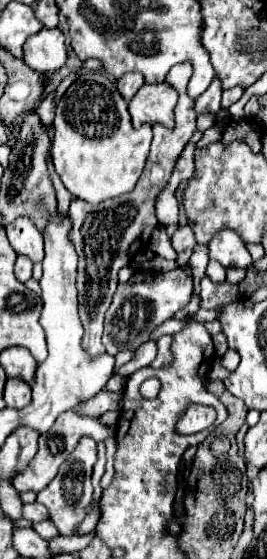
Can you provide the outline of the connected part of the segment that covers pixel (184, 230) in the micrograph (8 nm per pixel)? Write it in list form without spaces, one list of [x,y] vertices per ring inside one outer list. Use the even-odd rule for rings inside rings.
[[[188,224],[180,226],[180,228],[176,230],[176,234],[172,236],[172,248],[176,250],[176,264],[178,264],[178,266],[188,264],[194,246],[196,246],[196,240],[194,240],[194,234],[192,234],[190,226],[188,226]]]

